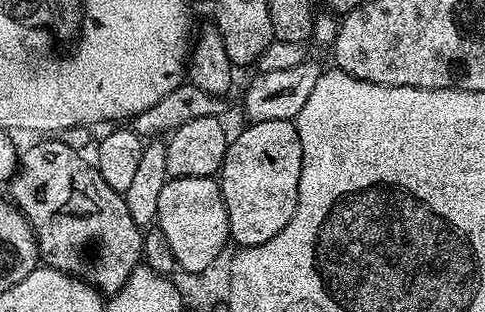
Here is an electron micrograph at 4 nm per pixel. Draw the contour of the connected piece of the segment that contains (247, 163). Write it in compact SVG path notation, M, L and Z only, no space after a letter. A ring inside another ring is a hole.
M256 121L226 146L220 170L230 241L238 247L268 243L292 219L298 202L302 144L294 121Z

